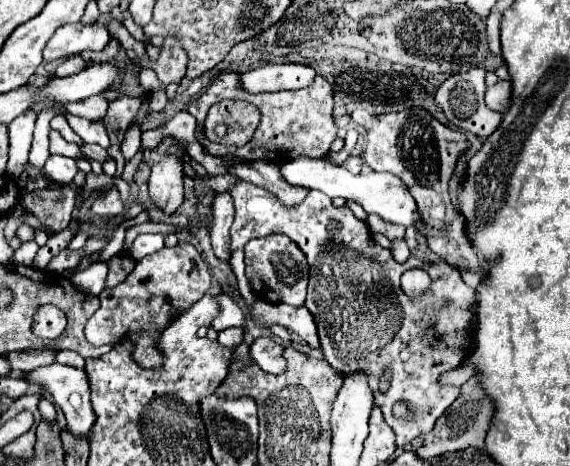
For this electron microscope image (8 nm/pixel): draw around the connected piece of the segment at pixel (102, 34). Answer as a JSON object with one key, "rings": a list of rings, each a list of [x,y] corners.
{"rings":[[[61,25],[53,37],[47,41],[43,59],[45,61],[55,61],[55,59],[65,59],[71,55],[77,55],[85,49],[91,51],[101,51],[109,43],[109,33],[103,25]]]}

